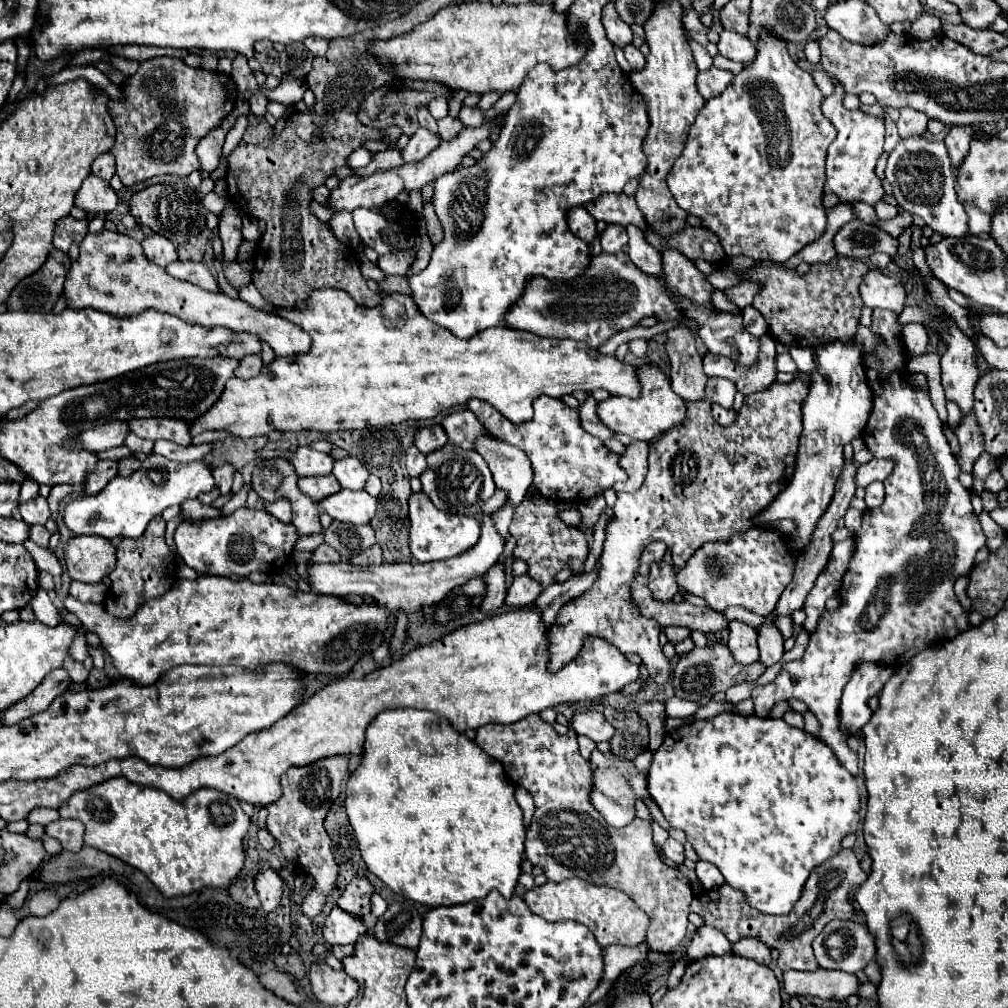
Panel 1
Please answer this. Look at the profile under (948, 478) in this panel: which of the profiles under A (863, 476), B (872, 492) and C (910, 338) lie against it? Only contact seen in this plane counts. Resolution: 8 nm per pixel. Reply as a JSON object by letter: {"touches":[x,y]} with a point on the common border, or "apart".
{"A":{"touches":[893,467]},"B":{"touches":[883,499]},"C":{"touches":[903,343]}}

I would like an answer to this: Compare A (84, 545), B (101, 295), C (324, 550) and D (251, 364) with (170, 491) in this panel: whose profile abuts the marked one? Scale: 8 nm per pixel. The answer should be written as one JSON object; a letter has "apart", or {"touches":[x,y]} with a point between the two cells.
{"A":{"touches":[92,535]},"B":"apart","C":"apart","D":"apart"}

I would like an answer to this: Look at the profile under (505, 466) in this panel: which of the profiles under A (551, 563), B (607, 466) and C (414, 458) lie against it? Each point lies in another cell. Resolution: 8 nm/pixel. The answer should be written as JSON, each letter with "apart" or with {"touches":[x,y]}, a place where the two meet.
{"A":{"touches":[512,516]},"B":{"touches":[517,448]},"C":"apart"}

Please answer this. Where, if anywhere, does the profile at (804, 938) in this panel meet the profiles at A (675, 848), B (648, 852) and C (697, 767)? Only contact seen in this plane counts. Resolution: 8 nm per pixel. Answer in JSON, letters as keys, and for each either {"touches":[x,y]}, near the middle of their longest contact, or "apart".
{"A":"apart","B":{"touches":[690,902]},"C":{"touches":[797,899]}}

